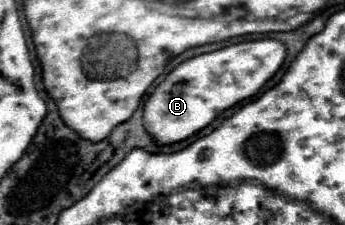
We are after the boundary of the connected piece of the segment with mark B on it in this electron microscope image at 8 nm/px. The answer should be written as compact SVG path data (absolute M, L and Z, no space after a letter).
M273 38L239 42L215 52L195 56L181 62L147 98L143 106L143 126L147 134L161 146L187 140L221 112L241 100L255 96L265 82L281 68L285 60L285 46Z

